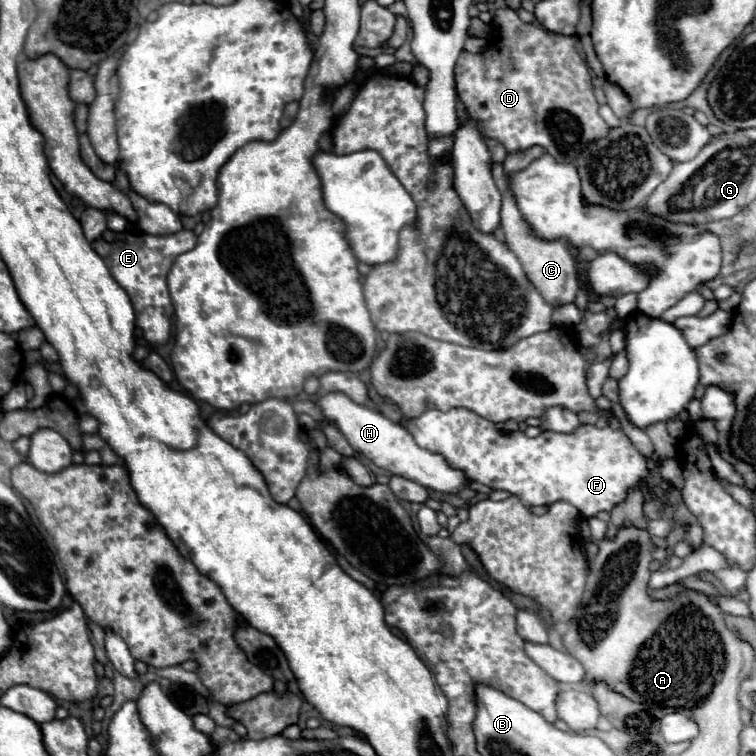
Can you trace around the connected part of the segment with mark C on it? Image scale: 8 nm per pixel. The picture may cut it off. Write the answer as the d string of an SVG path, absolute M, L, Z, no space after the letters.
M494 164L492 172L494 172L494 180L496 180L496 184L498 184L500 192L502 192L500 224L502 224L504 234L506 234L506 244L518 256L518 260L520 260L526 276L528 276L528 280L538 288L538 292L542 292L546 302L550 302L552 306L574 302L576 290L578 290L578 274L576 274L574 256L568 250L568 244L564 240L544 240L544 238L538 238L534 234L532 226L524 220L522 212L516 206L516 200L514 200L512 188L510 188L510 174L504 172L502 164Z

